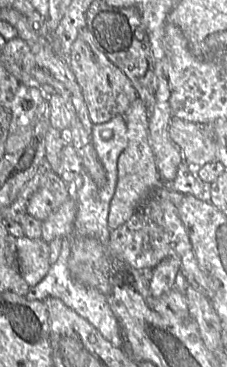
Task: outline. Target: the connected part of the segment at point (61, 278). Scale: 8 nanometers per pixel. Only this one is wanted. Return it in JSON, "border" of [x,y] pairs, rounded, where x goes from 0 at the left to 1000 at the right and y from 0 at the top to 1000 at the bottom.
{"border":[[[322,646],[273,651],[273,673],[251,711],[225,722],[203,752],[110,804],[132,817],[198,820],[216,809],[264,815],[291,834],[326,845],[357,864],[388,872],[445,910],[507,943],[546,946],[537,894],[489,847],[471,807],[401,782],[330,768],[304,738],[304,708],[317,689]]]}

